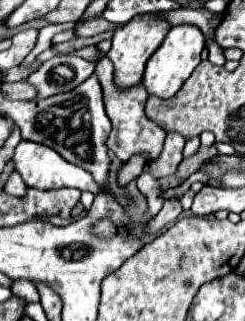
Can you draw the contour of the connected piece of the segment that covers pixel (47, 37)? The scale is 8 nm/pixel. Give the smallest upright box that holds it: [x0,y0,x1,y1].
[21,22,75,66]

